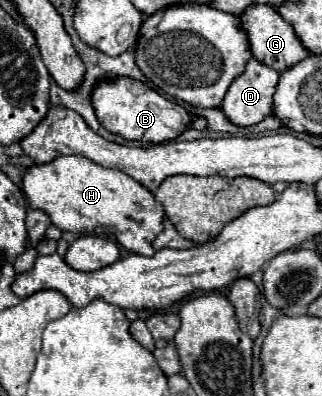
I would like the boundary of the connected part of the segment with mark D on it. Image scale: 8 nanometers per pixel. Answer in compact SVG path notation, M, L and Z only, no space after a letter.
M250 59L246 71L234 79L224 101L224 115L238 127L250 127L272 113L272 97L278 83L278 71Z

